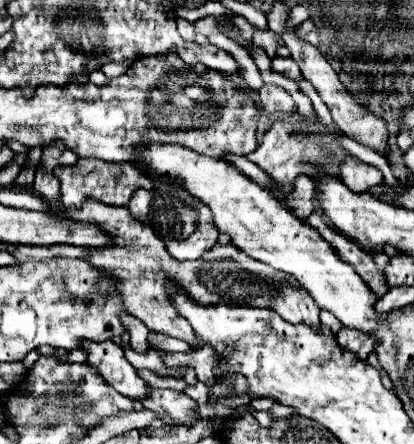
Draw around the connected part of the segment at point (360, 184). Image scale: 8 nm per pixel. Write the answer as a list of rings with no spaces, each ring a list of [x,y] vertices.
[[[346,158],[340,164],[340,176],[352,192],[368,192],[370,188],[382,184],[382,172],[356,158]]]

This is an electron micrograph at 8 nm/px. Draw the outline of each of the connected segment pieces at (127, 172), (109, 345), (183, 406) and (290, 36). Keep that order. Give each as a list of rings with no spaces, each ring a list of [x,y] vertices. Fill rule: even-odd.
[[[80,158],[74,166],[58,166],[53,170],[53,174],[61,184],[61,203],[64,208],[75,207],[80,209],[87,198],[113,206],[126,206],[132,192],[144,186],[142,184],[144,174],[134,164],[108,164],[108,162],[96,160],[96,158]],[[138,182],[140,182],[140,186],[138,186]],[[115,188],[122,188],[126,192],[126,196],[118,196],[111,191]]]
[[[82,342],[82,348],[88,352],[88,364],[94,366],[100,376],[116,388],[120,394],[132,400],[144,400],[150,388],[138,376],[134,366],[126,360],[124,350],[114,342]]]
[[[152,390],[152,396],[142,404],[168,426],[194,426],[198,420],[204,420],[198,416],[196,402],[190,396],[174,390]]]
[[[276,2],[276,4],[270,8],[270,12],[266,14],[268,26],[270,26],[272,32],[282,34],[282,38],[284,38],[286,46],[290,48],[292,58],[294,58],[296,64],[300,66],[304,78],[312,82],[312,86],[316,88],[316,92],[320,94],[320,98],[324,100],[324,104],[330,108],[336,126],[338,126],[346,136],[354,138],[356,142],[360,142],[360,144],[372,148],[374,152],[378,152],[378,154],[382,154],[382,156],[388,156],[388,152],[390,152],[390,148],[388,148],[388,136],[390,136],[390,132],[388,132],[386,122],[384,122],[380,116],[372,114],[368,108],[364,108],[360,102],[356,102],[356,100],[348,94],[348,90],[344,88],[344,84],[338,80],[338,74],[334,72],[334,68],[330,66],[330,62],[324,58],[324,54],[322,54],[318,48],[296,40],[296,28],[294,28],[294,30],[288,30],[288,28],[286,28],[288,14],[290,14],[290,8],[288,8],[284,2]]]

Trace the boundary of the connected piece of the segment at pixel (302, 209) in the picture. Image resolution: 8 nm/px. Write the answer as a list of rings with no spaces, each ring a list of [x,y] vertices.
[[[298,176],[294,180],[294,188],[286,196],[288,210],[298,218],[308,218],[316,206],[316,190],[310,176]]]

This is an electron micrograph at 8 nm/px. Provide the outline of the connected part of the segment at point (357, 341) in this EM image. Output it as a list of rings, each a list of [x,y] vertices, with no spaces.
[[[340,328],[338,330],[338,344],[342,346],[342,348],[346,348],[346,350],[352,350],[352,352],[356,352],[356,356],[360,358],[362,354],[362,358],[368,358],[368,350],[372,350],[374,348],[374,340],[372,338],[368,338],[366,334],[362,334],[362,332],[358,332],[358,330],[350,330],[350,328]]]

